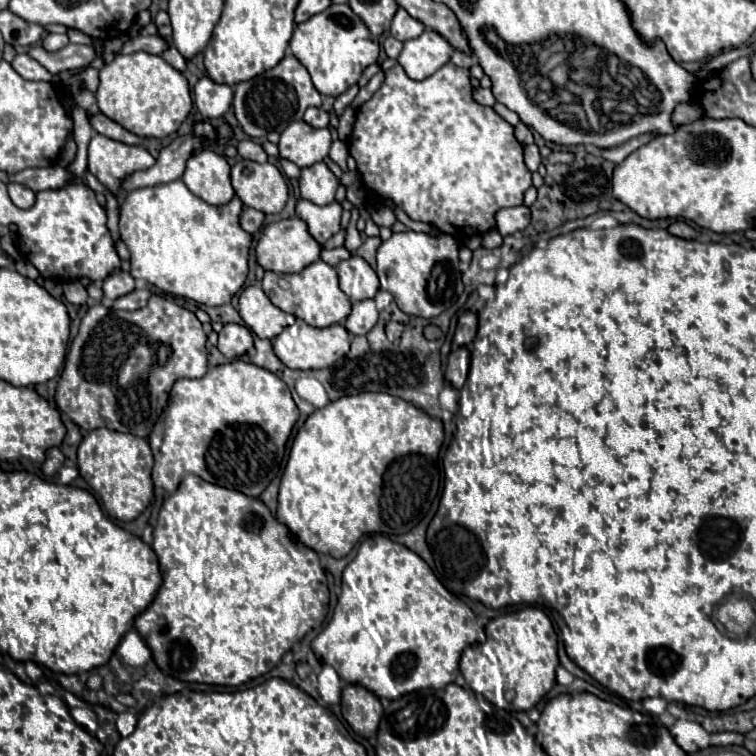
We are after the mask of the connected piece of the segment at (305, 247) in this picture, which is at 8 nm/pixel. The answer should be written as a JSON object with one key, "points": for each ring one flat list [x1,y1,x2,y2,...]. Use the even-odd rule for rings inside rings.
{"points":[[297,217,281,219,281,221,265,225,261,231,261,237,257,239,257,245,255,245,257,263,265,271,283,273,283,275,299,273,301,269,305,269,307,265,317,261,319,253,321,253,321,245,313,243,313,239,309,239,309,231,307,231,305,223,301,223,301,219,297,219]]}

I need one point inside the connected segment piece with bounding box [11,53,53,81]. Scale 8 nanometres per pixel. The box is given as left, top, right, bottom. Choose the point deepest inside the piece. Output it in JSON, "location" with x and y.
{"location":[28,68]}

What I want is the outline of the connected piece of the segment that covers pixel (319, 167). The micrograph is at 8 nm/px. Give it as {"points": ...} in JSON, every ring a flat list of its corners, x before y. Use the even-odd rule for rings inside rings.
{"points":[[315,163,313,167,301,169,299,185,301,185,301,199,309,199,315,205,329,205,335,199,339,181,325,163]]}

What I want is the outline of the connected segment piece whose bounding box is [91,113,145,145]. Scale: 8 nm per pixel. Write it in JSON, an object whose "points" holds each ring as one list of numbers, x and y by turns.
{"points":[[93,113,91,117,91,127,105,135,105,137,111,137,115,141,121,141,121,143,127,143,127,145,145,145,145,139,143,137,137,137,133,133,129,133,127,129,123,129,119,123,111,121,109,117,105,117,103,113]]}

